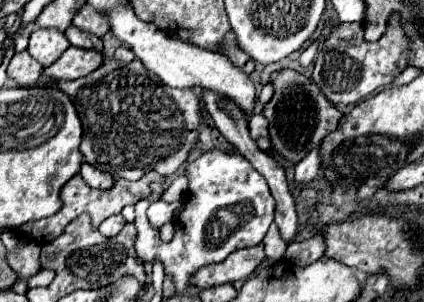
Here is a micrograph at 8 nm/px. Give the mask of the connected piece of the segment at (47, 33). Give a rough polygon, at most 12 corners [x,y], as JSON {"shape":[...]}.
{"shape":[[38,28],[28,52],[44,68],[70,46],[64,32]]}

